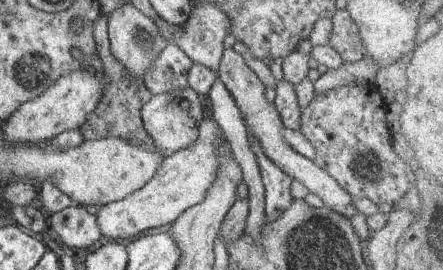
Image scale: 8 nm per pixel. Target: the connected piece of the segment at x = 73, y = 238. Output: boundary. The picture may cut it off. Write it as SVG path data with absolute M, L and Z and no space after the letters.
M70 205L55 212L47 222L51 242L60 242L76 248L92 246L103 235L95 214L91 214L81 205Z

